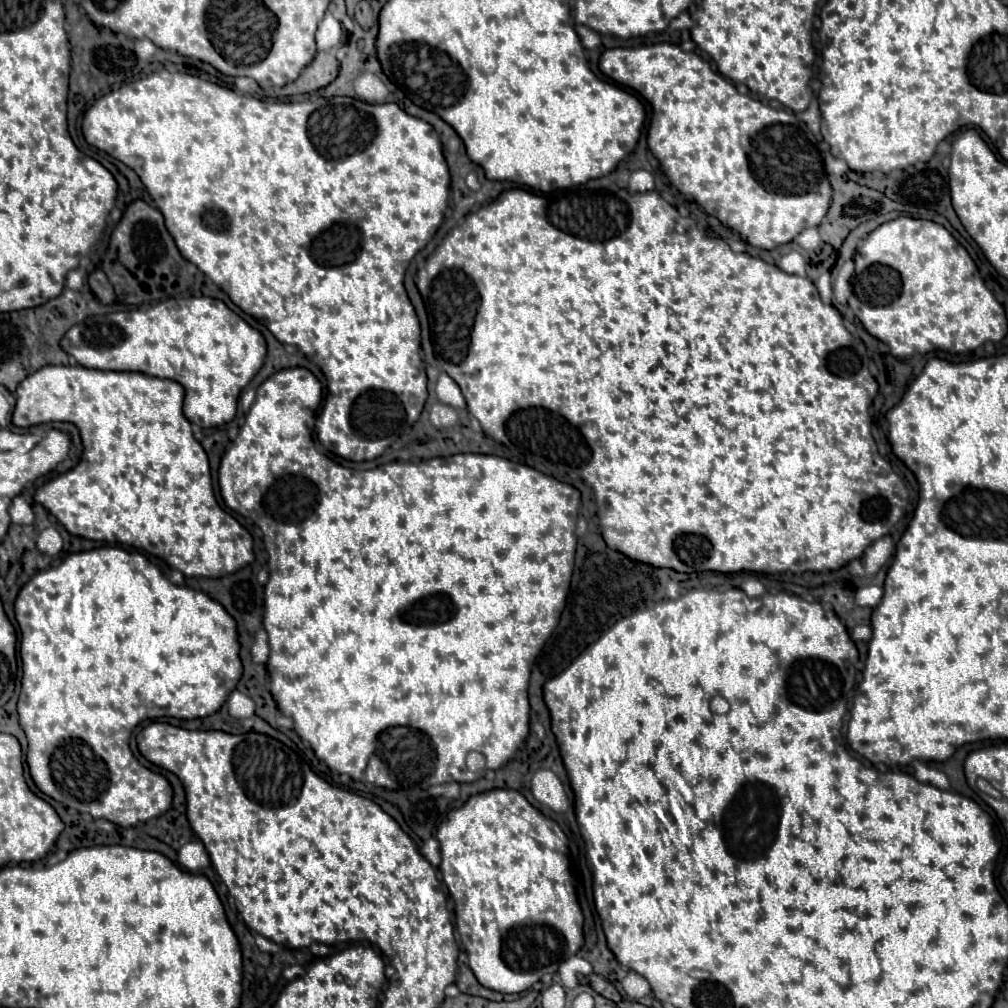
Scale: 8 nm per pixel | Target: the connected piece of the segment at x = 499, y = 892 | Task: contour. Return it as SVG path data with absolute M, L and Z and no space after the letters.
M493 789L493 791L469 797L463 807L453 809L447 815L447 819L439 825L437 841L441 845L441 865L439 865L439 871L443 873L443 881L445 881L447 889L449 889L451 899L453 899L455 927L457 927L457 933L459 933L459 941L461 941L463 949L469 955L471 971L475 973L477 981L483 987L499 991L499 993L521 993L521 991L529 989L533 983L541 981L543 975L547 975L547 973L553 975L563 961L567 961L571 955L575 955L581 949L581 945L583 945L583 913L581 913L581 907L577 903L573 881L571 881L567 837L565 837L565 833L561 831L561 827L553 819L549 819L541 811L537 811L519 791L513 791L513 789Z

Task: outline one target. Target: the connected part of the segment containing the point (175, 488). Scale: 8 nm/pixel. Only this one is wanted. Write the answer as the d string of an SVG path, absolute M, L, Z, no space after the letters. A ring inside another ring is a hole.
M47 365L41 367L37 373L31 373L21 381L17 387L17 405L13 411L13 425L17 427L33 427L41 423L53 423L53 421L67 421L73 423L79 429L81 443L83 443L83 455L75 469L69 473L59 475L49 485L43 485L35 491L35 501L41 503L71 535L93 539L93 541L105 541L107 545L123 545L131 547L135 551L141 551L145 555L153 555L163 559L171 569L179 569L187 577L225 577L229 573L235 573L237 569L243 569L253 561L253 539L245 527L241 527L229 513L225 513L213 495L211 485L211 473L209 473L209 461L203 451L203 447L195 441L189 421L183 417L183 387L169 379L149 377L143 373L129 373L129 371L99 371L99 369L85 369L85 367L65 367L65 365Z

